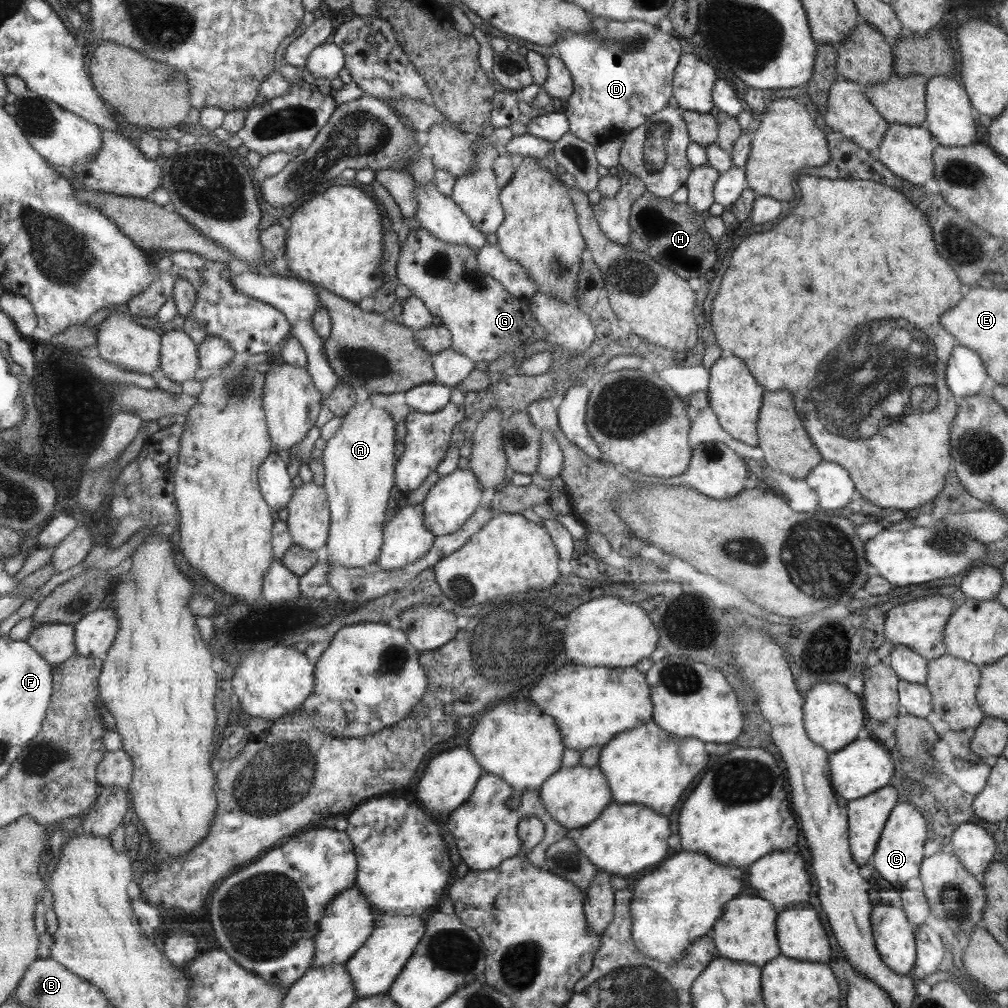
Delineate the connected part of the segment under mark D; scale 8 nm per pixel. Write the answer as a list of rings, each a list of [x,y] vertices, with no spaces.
[[[591,16],[591,23],[592,29],[589,27],[589,32],[579,33],[569,31],[564,35],[561,35],[559,40],[554,42],[552,48],[553,52],[561,59],[561,62],[565,65],[565,68],[572,76],[572,92],[563,102],[565,110],[562,112],[568,119],[568,132],[574,134],[577,138],[583,140],[583,142],[587,142],[587,144],[596,147],[597,145],[606,143],[610,139],[615,138],[620,133],[636,129],[638,126],[643,125],[653,113],[659,113],[660,110],[667,107],[667,102],[669,102],[669,98],[672,97],[672,78],[674,77],[673,68],[676,68],[678,65],[677,60],[680,60],[681,50],[679,50],[679,42],[675,40],[674,36],[671,36],[669,33],[663,34],[663,32],[659,32],[659,30],[655,28],[655,25],[642,20],[621,22],[610,18],[593,18],[593,16]]]

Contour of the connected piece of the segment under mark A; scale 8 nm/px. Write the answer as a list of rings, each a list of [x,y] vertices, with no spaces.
[[[368,399],[353,405],[342,420],[334,436],[325,441],[320,458],[324,468],[322,486],[331,514],[326,561],[329,565],[359,569],[376,562],[384,544],[383,520],[393,488],[395,424],[385,409],[374,407]]]

